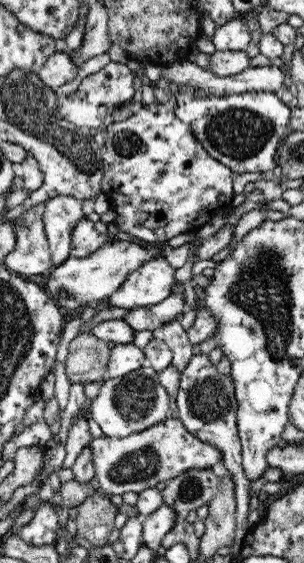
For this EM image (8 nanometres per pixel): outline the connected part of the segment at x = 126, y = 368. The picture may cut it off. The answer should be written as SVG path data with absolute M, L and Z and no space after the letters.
M117 343L110 349L107 377L122 377L147 364L144 351L133 343Z

